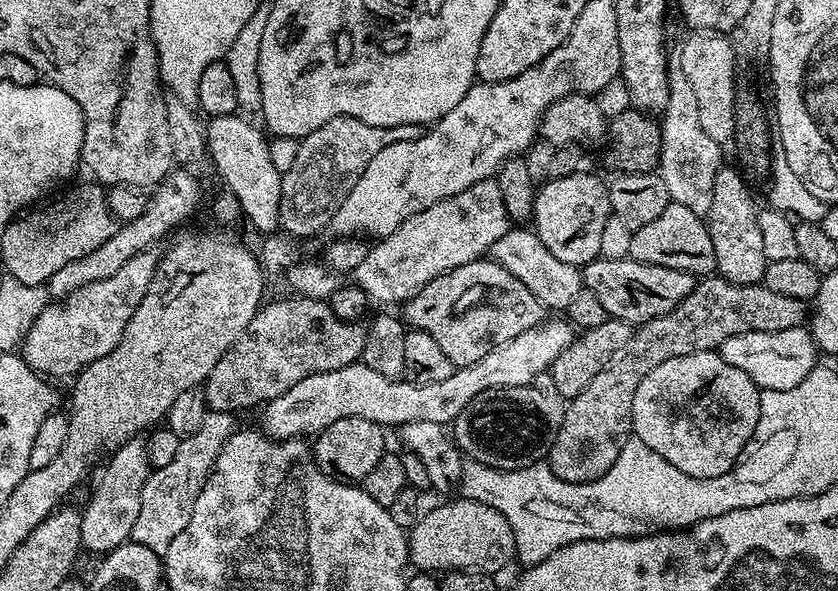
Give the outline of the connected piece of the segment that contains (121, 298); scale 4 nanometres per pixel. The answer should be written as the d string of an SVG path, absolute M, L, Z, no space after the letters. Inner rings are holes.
M152 250L142 251L108 278L90 282L59 302L49 303L42 314L27 325L28 333L22 345L25 362L45 378L72 378L90 366L90 362L106 358L106 354L118 346L134 310L138 310L146 294L146 286L150 286L154 278L158 263L157 253L154 253Z

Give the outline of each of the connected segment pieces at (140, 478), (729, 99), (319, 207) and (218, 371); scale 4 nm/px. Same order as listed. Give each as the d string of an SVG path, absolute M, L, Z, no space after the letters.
M133 438L120 445L107 457L108 465L100 472L88 505L83 505L80 517L80 542L85 549L107 554L120 544L129 543L138 506L142 504L142 486L150 471L148 445L143 439Z
M689 31L684 45L680 48L678 59L685 72L690 87L694 89L698 101L698 119L702 121L702 130L724 146L736 134L736 66L738 59L732 49L732 41L722 32Z
M335 116L333 120L326 122L326 126L318 126L318 130L299 141L294 164L290 170L282 173L280 228L289 237L312 236L320 231L323 233L334 210L342 206L342 198L346 198L346 194L354 190L354 182L358 182L362 170L366 170L370 158L374 158L374 154L378 154L382 146L413 140L424 131L426 128L422 124L383 128L358 122L358 118L349 116Z
M293 295L291 299L276 300L273 304L265 303L257 311L250 326L246 326L238 342L234 342L234 346L230 346L230 350L226 350L226 354L218 358L218 366L210 370L202 385L211 411L239 414L243 408L252 408L255 404L263 406L268 401L286 394L286 390L302 382L302 378L310 378L310 374L342 370L342 366L350 366L363 357L368 333L363 323L338 318L327 300L312 300L309 296L297 295Z

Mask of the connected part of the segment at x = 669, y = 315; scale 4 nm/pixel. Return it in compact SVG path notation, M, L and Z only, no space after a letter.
M719 274L705 276L694 286L694 290L690 294L686 294L686 298L682 298L682 302L678 302L678 306L674 306L674 310L670 310L666 314L662 314L658 318L654 318L650 322L639 325L632 333L632 341L624 347L624 351L612 361L611 364L595 374L590 379L588 385L581 390L576 397L567 401L564 410L564 421L560 423L558 434L552 443L552 449L548 452L546 463L548 467L554 470L554 474L558 474L558 478L562 478L566 482L574 482L581 484L582 482L590 482L602 478L602 474L606 474L606 470L610 470L610 466L614 466L614 458L618 458L618 454L622 450L624 443L633 435L632 431L632 407L634 406L634 390L638 390L638 382L642 382L642 378L646 374L650 374L650 370L654 370L654 366L662 366L662 362L666 362L666 358L682 358L686 354L698 354L699 352L710 352L719 349L722 342L726 342L726 338L730 338L734 334L746 334L747 332L773 332L774 330L790 330L791 328L801 327L806 320L806 312L804 316L805 301L798 298L786 298L786 294L774 294L774 290L764 287L763 283L758 284L735 284L729 280L723 280Z

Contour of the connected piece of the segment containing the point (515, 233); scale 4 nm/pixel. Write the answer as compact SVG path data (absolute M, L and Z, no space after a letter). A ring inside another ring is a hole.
M509 227L508 232L494 242L490 256L503 268L510 270L510 274L514 274L514 278L518 278L518 282L522 282L526 290L530 290L530 294L534 294L534 298L538 298L538 302L545 309L566 310L582 287L581 269L570 262L562 262L559 258L554 258L554 254L546 250L542 238L538 238L531 227Z

